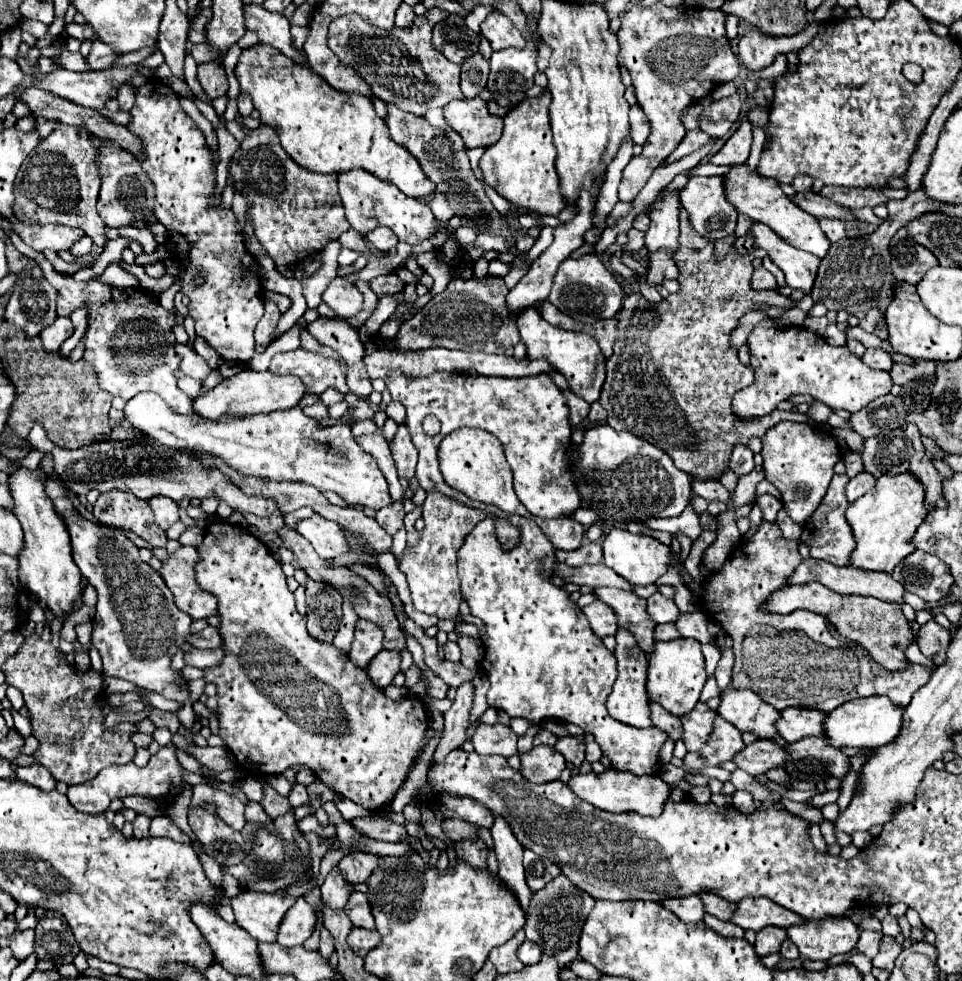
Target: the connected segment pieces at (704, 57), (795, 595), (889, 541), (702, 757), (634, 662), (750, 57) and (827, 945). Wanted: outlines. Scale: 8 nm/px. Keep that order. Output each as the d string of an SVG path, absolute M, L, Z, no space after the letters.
M638 2L622 16L618 42L618 62L628 68L638 106L650 122L650 136L644 150L628 162L618 188L620 200L632 202L642 184L646 184L652 172L682 142L686 128L680 122L680 112L710 94L718 84L734 80L740 74L740 62L726 38L726 14L722 10L666 8L662 2L644 8Z
M818 582L780 588L778 592L772 592L772 596L768 596L766 604L762 604L762 610L770 614L790 614L794 610L810 610L810 612L822 614L836 626L840 636L862 644L880 666L892 672L902 670L906 666L904 650L908 648L910 638L914 638L910 624L898 604L890 604L878 598L868 598L868 596L842 596L842 594L830 592L826 586Z
M912 472L896 476L880 476L876 486L868 494L852 502L846 510L846 518L856 538L856 550L852 552L850 564L862 570L876 570L890 574L908 554L916 550L912 544L912 536L926 518L926 512L928 512L926 488Z
M716 716L714 730L706 746L696 752L688 752L684 756L684 764L690 768L690 774L700 774L704 766L718 766L726 760L732 760L742 748L742 732L734 728L734 724L722 720L722 716Z
M618 628L614 656L618 660L618 678L614 682L614 690L610 692L610 696L606 700L606 708L608 708L610 716L616 718L622 724L628 724L628 726L634 726L634 728L652 726L650 706L648 706L648 692L646 692L648 656L638 648L638 642L634 640L632 632L626 632L624 628Z
M812 22L806 26L804 32L784 38L784 40L766 36L766 34L758 32L756 28L752 28L738 42L738 58L752 72L764 70L774 62L776 54L780 54L780 52L788 54L792 50L804 48L810 40L814 40L818 28L820 28L820 22Z
M824 918L794 924L786 928L786 934L804 958L828 960L836 954L850 952L860 932L850 918Z

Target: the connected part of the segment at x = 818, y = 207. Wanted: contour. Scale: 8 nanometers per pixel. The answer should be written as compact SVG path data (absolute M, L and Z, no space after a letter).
M812 190L796 192L794 194L794 204L800 206L804 212L816 216L816 218L838 218L838 220L854 220L854 216L834 200L828 200L824 196L818 196Z

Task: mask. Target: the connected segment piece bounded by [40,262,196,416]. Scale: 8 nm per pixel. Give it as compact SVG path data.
M40 264L44 278L58 290L58 316L70 316L76 308L86 304L88 310L88 330L84 334L84 360L96 368L98 384L102 390L122 400L130 400L140 392L154 392L182 416L194 416L194 398L186 396L178 386L174 372L180 368L180 358L174 352L174 334L172 326L176 324L174 316L168 314L160 302L144 292L134 288L120 290L110 284L96 280L76 282L72 276L58 274L52 264Z

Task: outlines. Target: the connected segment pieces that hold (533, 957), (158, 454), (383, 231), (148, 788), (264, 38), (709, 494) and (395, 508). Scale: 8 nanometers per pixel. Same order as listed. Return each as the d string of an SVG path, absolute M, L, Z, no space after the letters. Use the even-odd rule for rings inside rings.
M526 940L520 948L518 948L518 958L522 960L522 964L536 964L542 956L542 948L538 948L538 944Z
M136 436L132 440L120 440L120 442L116 440L96 442L78 450L62 450L54 446L52 456L54 456L56 476L78 496L86 496L92 488L100 490L102 494L110 490L122 490L142 500L148 500L152 496L168 496L176 502L180 502L182 498L202 500L202 498L212 498L216 494L240 514L252 512L256 516L268 516L272 512L278 512L272 500L248 498L220 470L204 468L202 462L192 454L180 454L180 452L168 450L162 444L154 444L152 440L146 440L146 436Z
M376 228L370 234L366 234L366 240L384 252L388 252L390 248L394 248L398 244L398 238L394 236L394 232L390 228Z
M168 744L168 746L160 748L158 754L154 754L150 758L146 768L138 768L136 764L104 768L94 780L90 780L86 784L72 784L72 786L68 786L66 796L68 796L70 804L78 812L84 812L84 814L104 814L108 810L108 804L114 798L124 798L124 796L156 796L160 800L166 798L168 802L174 802L176 796L184 788L190 788L186 782L182 782L180 774L182 774L182 766L176 760L174 744Z
M244 4L242 10L244 10L244 20L246 20L246 30L256 32L262 44L270 44L272 48L280 50L284 56L288 56L296 64L310 68L306 62L306 54L294 50L292 46L290 22L286 20L284 14L268 12L258 4Z
M692 480L692 490L694 490L694 494L702 496L702 498L708 500L708 502L718 500L718 502L728 504L728 500L730 500L730 492L728 492L718 480L708 480L708 482Z
M408 486L408 488L404 490L404 498L402 498L402 500L392 502L390 506L386 506L386 508L382 508L382 510L376 512L376 516L374 516L376 522L378 522L390 536L394 536L394 534L400 530L402 520L404 520L404 516L406 516L402 502L404 502L406 498L412 498L412 494L414 494L414 490L412 490L412 486Z

